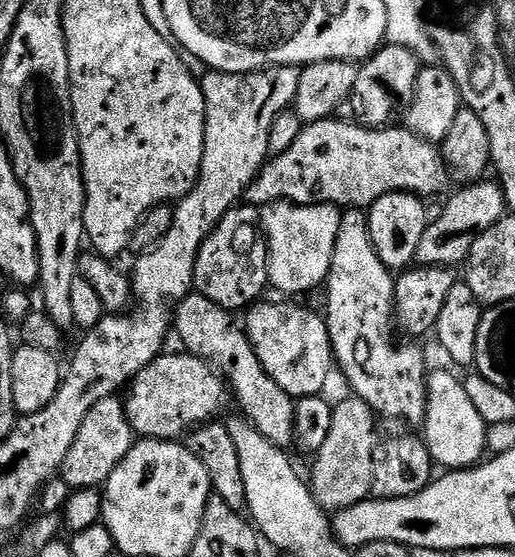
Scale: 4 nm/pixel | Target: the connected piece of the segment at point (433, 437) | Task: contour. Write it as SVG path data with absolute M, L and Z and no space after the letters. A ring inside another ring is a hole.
M437 370L428 375L427 412L423 423L425 447L431 452L438 467L450 470L467 470L478 465L486 457L485 431L487 429L483 416L471 404L467 397L464 381L445 370Z

